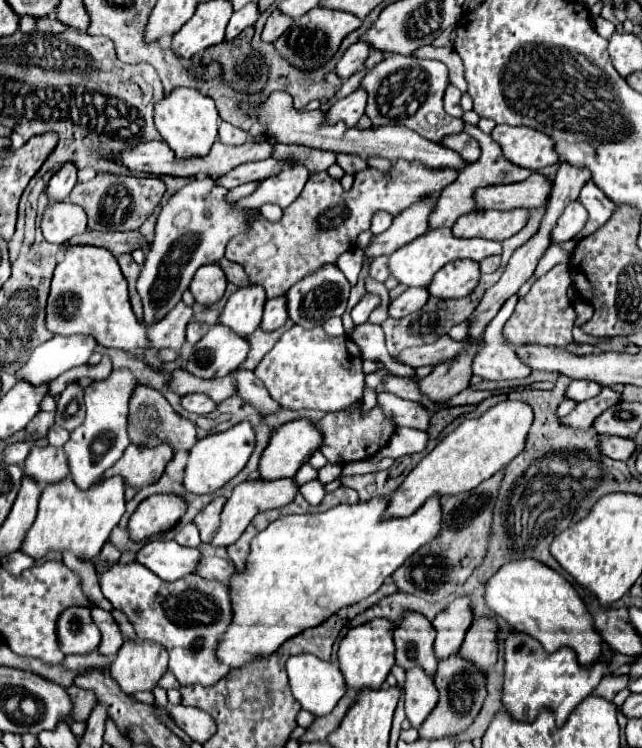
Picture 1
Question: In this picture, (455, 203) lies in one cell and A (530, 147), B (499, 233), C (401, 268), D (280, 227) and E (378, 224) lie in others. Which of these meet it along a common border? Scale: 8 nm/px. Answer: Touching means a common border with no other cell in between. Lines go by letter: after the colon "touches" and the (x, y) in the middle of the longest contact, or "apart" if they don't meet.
A: touches (505, 157)
B: touches (462, 215)
C: touches (439, 227)
D: touches (448, 184)
E: apart

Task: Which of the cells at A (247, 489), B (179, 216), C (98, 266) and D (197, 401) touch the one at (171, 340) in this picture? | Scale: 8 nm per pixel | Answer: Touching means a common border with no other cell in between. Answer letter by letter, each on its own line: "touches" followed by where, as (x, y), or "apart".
A: apart
B: touches (164, 316)
C: touches (149, 340)
D: apart

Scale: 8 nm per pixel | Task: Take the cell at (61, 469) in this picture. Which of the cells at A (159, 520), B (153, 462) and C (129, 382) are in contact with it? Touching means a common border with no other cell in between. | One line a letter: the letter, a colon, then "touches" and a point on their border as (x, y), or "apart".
A: apart
B: apart
C: touches (67, 460)

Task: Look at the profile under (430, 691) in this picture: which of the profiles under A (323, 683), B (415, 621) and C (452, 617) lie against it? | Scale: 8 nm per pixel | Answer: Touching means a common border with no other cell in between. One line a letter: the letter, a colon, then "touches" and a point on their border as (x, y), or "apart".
A: apart
B: touches (422, 669)
C: apart

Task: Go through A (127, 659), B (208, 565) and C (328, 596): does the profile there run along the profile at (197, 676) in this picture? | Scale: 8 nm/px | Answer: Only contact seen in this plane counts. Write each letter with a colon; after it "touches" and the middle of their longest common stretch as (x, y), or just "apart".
A: touches (160, 645)
B: touches (210, 579)
C: touches (225, 631)

